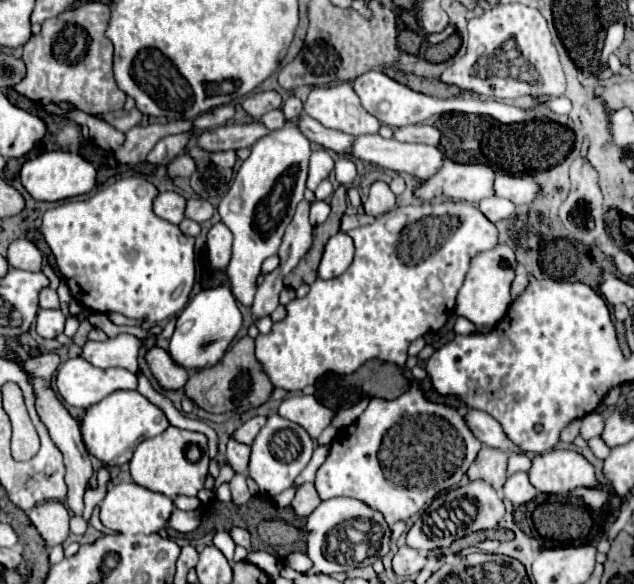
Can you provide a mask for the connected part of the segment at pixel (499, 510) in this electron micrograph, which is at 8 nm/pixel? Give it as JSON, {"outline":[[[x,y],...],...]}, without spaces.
{"outline":[[[475,480],[475,482],[469,482],[467,486],[463,488],[457,488],[455,490],[455,496],[457,498],[469,498],[475,502],[477,506],[477,516],[475,520],[463,530],[463,534],[471,534],[471,532],[477,532],[477,530],[487,530],[487,528],[493,528],[499,524],[499,520],[503,518],[505,514],[505,506],[501,502],[501,498],[497,496],[497,492],[485,484],[483,480]]]}

